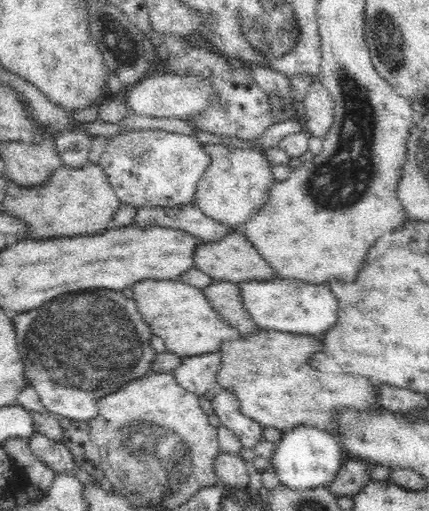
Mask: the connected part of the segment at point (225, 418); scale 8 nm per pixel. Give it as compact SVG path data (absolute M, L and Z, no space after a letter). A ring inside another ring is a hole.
M223 387L218 392L219 395L212 398L212 413L219 417L220 425L227 427L239 438L243 449L255 447L263 439L262 431L265 426L242 412L242 403L234 391Z

